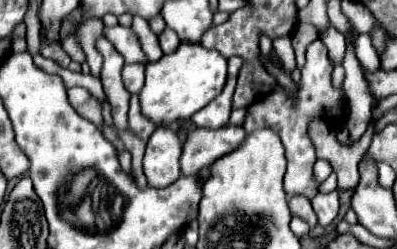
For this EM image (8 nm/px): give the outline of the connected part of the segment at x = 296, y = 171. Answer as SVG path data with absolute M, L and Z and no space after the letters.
M312 41L308 45L306 51L306 65L302 69L302 83L298 89L298 101L292 103L290 97L286 95L286 91L282 87L276 87L274 93L270 93L268 97L264 97L264 101L258 101L254 105L250 105L248 109L248 117L244 123L246 131L254 131L258 127L270 127L274 129L284 147L286 147L286 157L288 157L288 173L284 175L284 191L286 195L304 195L308 199L314 199L314 195L318 195L318 183L314 179L312 167L316 163L316 155L314 155L314 145L308 139L306 127L308 121L314 117L332 117L336 107L336 115L338 115L338 107L342 105L342 91L332 87L332 65L328 61L328 51L324 47L322 41Z

